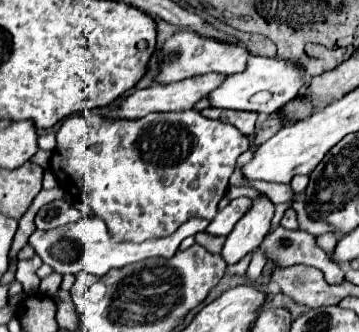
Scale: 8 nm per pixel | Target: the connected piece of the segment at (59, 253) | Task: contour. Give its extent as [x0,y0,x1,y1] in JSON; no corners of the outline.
[29,216,209,276]

